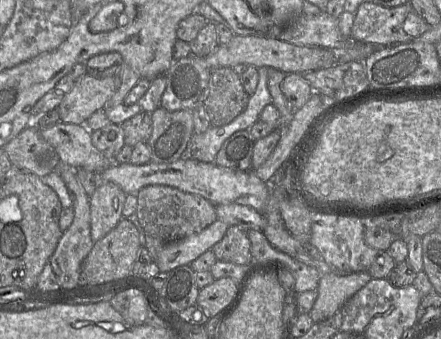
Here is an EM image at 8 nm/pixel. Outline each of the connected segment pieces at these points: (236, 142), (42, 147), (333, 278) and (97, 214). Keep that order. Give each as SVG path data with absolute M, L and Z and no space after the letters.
M248 130L235 132L224 141L214 163L222 168L249 171L254 143Z
M31 123L4 147L13 166L43 177L55 170L60 158L37 126Z
M368 271L321 275L317 287L318 296L309 313L314 323L332 317L349 298L371 279Z
M99 182L90 196L90 227L92 240L98 241L123 218L127 193L112 182Z

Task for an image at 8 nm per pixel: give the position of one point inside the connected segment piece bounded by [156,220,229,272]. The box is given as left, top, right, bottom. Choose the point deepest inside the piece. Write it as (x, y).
(182, 252)

